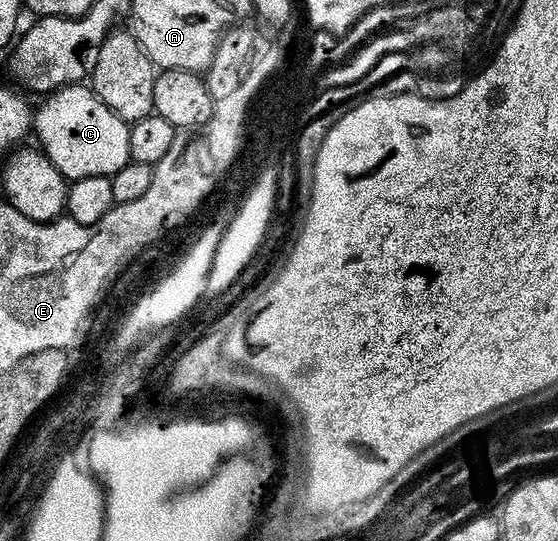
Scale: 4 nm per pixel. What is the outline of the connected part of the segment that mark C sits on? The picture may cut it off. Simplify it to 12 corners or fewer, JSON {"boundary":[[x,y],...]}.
{"boundary":[[87,84],[33,110],[33,134],[68,180],[131,161],[130,125]]}

